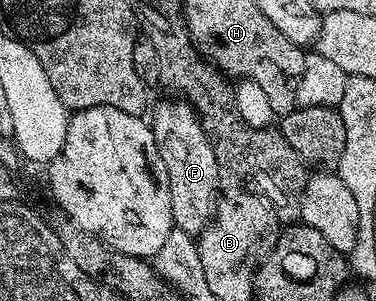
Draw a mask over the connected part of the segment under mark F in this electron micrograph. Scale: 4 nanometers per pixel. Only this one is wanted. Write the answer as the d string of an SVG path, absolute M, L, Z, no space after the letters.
M179 104L157 105L155 120L150 121L150 126L161 154L161 162L165 162L165 170L169 174L171 223L178 231L195 238L207 229L215 215L215 191L221 183L221 175L213 146L203 132L198 112L191 106L184 107Z

